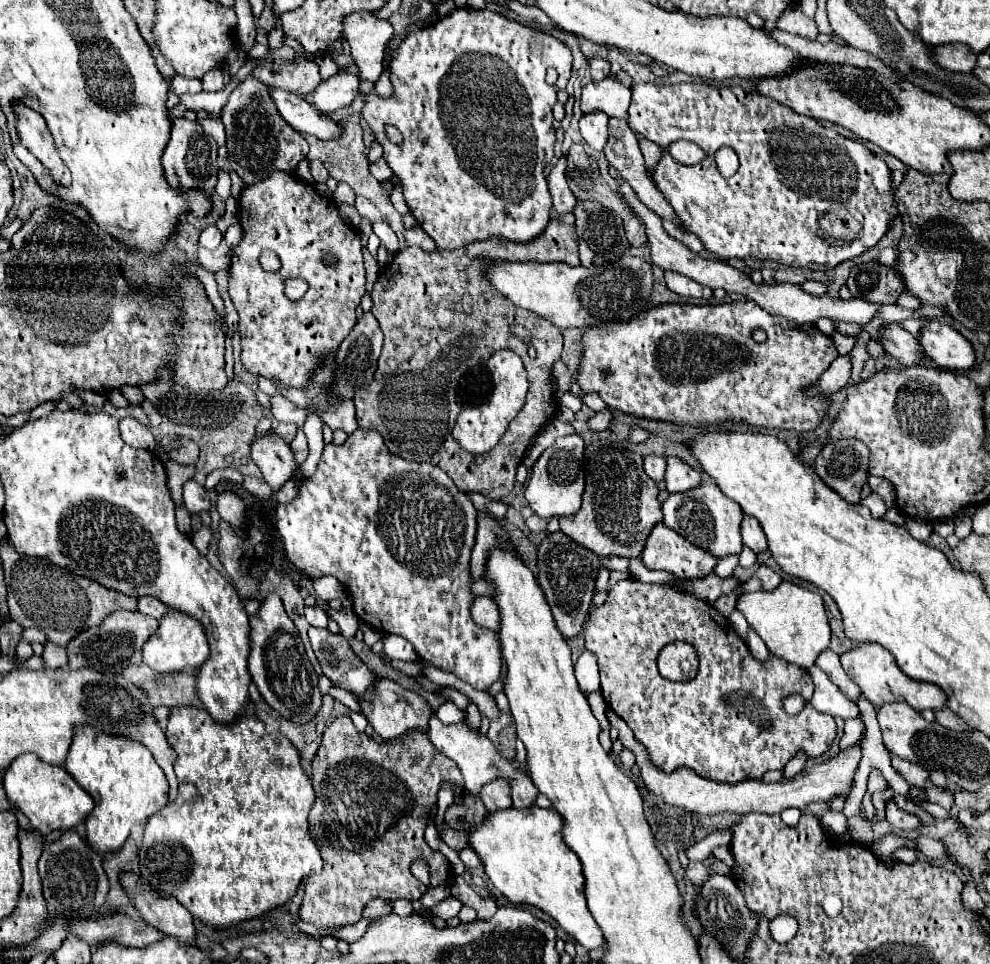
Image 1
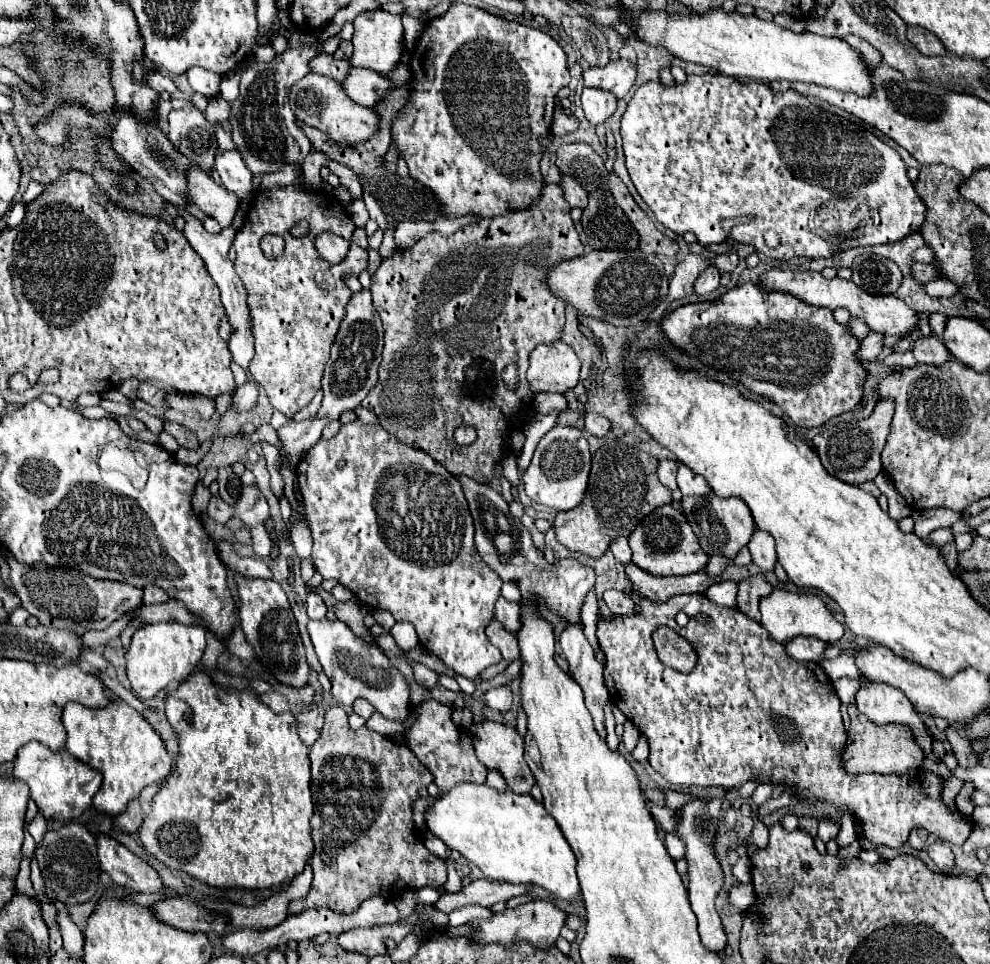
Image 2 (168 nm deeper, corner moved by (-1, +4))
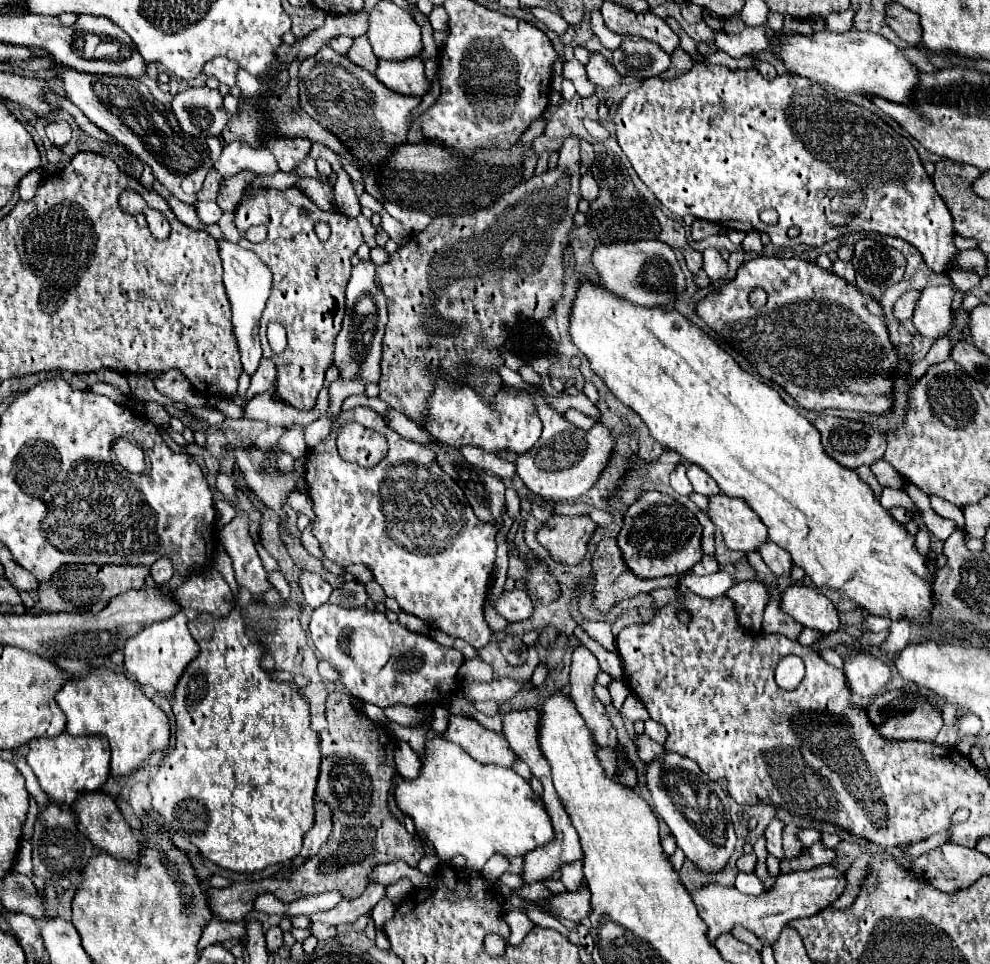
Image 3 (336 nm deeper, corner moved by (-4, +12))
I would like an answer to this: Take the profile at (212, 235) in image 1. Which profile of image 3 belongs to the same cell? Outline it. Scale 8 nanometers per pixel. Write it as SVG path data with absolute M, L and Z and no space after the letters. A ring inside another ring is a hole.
M197 201L195 211L197 211L197 217L201 219L203 225L217 223L219 217L221 217L221 209L219 209L219 205L215 201Z

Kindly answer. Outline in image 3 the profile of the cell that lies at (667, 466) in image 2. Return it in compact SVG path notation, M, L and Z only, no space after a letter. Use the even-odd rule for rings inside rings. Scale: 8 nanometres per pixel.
M685 463L677 465L675 471L671 473L671 487L673 487L673 491L677 491L679 495L691 495L691 493L693 493L691 483L689 483L689 479L687 479L687 475L685 475Z

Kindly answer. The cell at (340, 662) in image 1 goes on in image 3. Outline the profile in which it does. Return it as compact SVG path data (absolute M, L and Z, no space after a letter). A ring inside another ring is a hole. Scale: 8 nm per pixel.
M327 603L313 611L309 629L321 657L341 673L345 689L365 703L383 709L395 703L409 707L437 705L447 693L453 695L459 689L457 671L465 661L461 651L443 647L423 633L405 629L401 623L389 623L385 613L377 609L343 609Z

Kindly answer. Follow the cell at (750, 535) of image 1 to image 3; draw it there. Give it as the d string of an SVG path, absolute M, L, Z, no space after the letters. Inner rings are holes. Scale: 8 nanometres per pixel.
M767 541L759 547L759 553L763 557L763 561L767 563L767 567L775 573L775 575L789 575L791 567L793 567L793 559L789 557L789 553L785 553L785 549L781 549L779 545Z

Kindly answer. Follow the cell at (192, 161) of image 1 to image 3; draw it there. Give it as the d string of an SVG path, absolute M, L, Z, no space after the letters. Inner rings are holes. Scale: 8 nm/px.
M191 87L171 101L181 129L193 137L217 137L227 125L231 113L223 107L223 95L219 89Z

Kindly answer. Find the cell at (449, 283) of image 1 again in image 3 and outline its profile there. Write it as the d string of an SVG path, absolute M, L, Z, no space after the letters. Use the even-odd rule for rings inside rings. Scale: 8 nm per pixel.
M571 135L563 141L561 149L559 149L559 165L557 169L553 171L545 171L541 175L533 175L531 179L523 181L521 185L517 185L511 193L505 193L499 201L495 201L491 207L485 207L485 209L479 209L475 211L473 215L461 215L461 217L435 217L429 227L417 235L411 235L409 243L399 247L389 263L385 265L379 265L377 267L377 275L381 279L381 289L387 297L387 325L385 325L385 337L383 337L383 357L381 357L381 381L379 381L379 387L381 387L381 399L387 401L391 405L391 409L397 409L401 411L403 415L407 415L409 419L413 419L415 423L421 421L423 417L423 409L425 409L425 399L429 397L431 389L433 389L433 379L429 379L429 375L425 375L425 367L427 365L439 365L445 369L445 373L457 381L465 381L465 373L463 373L463 367L461 363L463 361L469 361L475 365L477 371L483 371L483 369L491 369L495 371L499 365L503 365L503 357L499 355L499 351L495 349L497 345L503 345L505 339L507 339L507 331L517 323L519 317L531 317L531 319L545 319L549 313L551 313L551 307L555 305L555 301L561 297L561 291L563 291L563 267L561 267L561 257L563 257L563 251L569 243L569 233L573 229L573 213L577 211L577 203L581 199L581 193L579 193L579 179L581 179L581 147L579 147L579 137Z

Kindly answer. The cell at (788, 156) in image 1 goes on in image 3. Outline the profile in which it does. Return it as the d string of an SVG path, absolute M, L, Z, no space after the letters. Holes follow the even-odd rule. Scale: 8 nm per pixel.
M695 63L693 69L685 75L679 75L675 79L663 81L659 77L647 79L643 85L639 85L637 89L633 89L627 97L621 99L615 115L613 115L613 123L615 123L615 133L617 133L617 143L623 149L623 153L627 155L627 159L631 161L633 169L637 171L639 179L655 193L655 197L669 209L673 211L677 217L685 217L685 215L695 215L697 219L705 219L705 221L713 221L725 229L735 229L735 231L761 231L761 233L769 233L771 241L779 247L793 247L793 245L809 245L809 247L821 247L831 239L843 237L847 233L855 233L855 231L877 231L883 235L893 235L899 237L903 241L907 241L909 245L913 245L925 259L927 267L933 273L945 273L949 271L949 265L953 263L953 259L957 257L959 249L953 243L953 219L951 213L945 205L945 201L941 199L939 193L935 193L933 181L931 177L925 173L925 167L919 159L919 153L915 151L915 147L911 145L911 141L903 135L899 135L879 113L873 111L873 107L869 107L867 101L863 101L857 95L851 93L841 93L833 87L827 85L819 85L813 83L805 77L797 77L793 73L787 75L777 75L775 79L765 79L755 67L751 69L729 69L725 65L703 65L703 63ZM763 209L775 209L779 213L779 223L777 225L765 225L759 219L759 213ZM795 225L801 229L801 233L797 237L789 237L787 229Z

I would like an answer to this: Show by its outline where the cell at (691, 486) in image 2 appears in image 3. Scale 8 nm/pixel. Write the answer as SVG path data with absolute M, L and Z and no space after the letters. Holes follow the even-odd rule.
M693 463L687 465L687 477L689 477L695 493L701 493L701 495L707 495L707 497L721 493L717 483L699 465L693 465Z

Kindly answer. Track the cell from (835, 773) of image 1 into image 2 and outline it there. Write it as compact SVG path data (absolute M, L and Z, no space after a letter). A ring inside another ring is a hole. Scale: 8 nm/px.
M856 707L848 709L848 715L852 719L852 725L848 729L848 743L842 749L842 767L848 775L856 777L862 773L906 773L910 769L918 769L924 753L918 749L912 733L904 725L874 725L868 721L862 713L858 713Z

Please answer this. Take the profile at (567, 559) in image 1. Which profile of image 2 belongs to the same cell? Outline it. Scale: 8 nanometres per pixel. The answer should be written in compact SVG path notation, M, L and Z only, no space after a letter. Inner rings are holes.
M566 623L560 635L560 647L570 663L570 675L578 681L584 691L586 707L594 717L596 731L602 739L606 739L604 727L604 703L610 699L608 689L602 677L602 663L596 661L588 639L584 637L584 629L580 623Z

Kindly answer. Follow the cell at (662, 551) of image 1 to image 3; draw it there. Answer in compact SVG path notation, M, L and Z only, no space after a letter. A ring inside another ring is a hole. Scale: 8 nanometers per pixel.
M645 491L625 511L623 527L617 535L617 547L629 571L641 579L675 577L691 571L701 561L701 525L693 511L659 491Z

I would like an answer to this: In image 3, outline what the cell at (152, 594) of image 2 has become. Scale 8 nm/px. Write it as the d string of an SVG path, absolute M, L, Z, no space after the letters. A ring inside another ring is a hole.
M161 557L161 561L155 561L151 565L151 575L157 585L165 585L173 577L173 573L175 573L175 569L173 569L173 565L169 565L169 561L165 561L165 557Z

